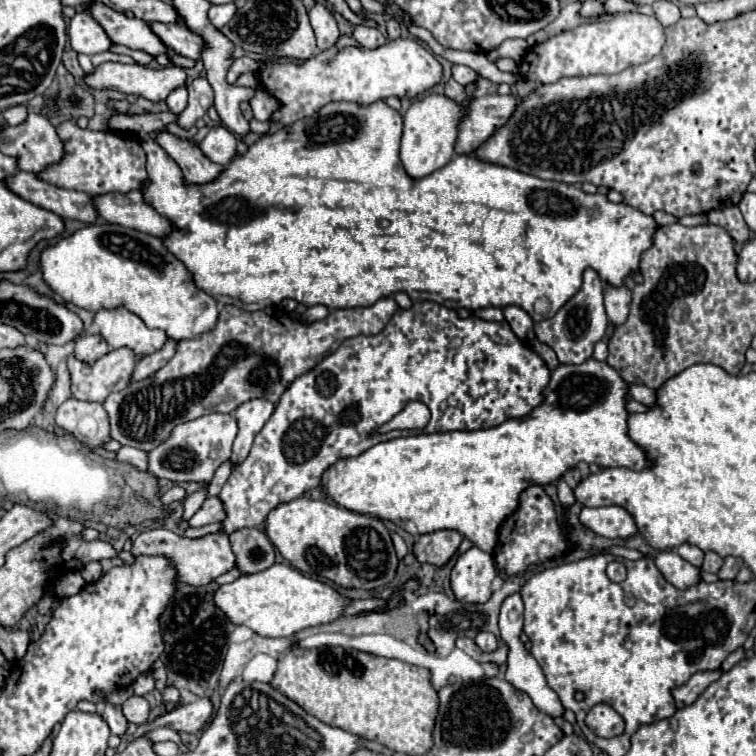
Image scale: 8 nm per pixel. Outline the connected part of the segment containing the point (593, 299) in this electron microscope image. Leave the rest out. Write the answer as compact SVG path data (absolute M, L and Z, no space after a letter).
M588 268L584 272L582 288L556 312L556 316L542 320L534 326L536 336L558 354L560 364L582 364L582 362L586 362L592 356L594 344L598 340L602 340L606 326L608 326L608 318L606 318L604 304L602 304L602 292L604 292L604 282L600 280L596 270Z

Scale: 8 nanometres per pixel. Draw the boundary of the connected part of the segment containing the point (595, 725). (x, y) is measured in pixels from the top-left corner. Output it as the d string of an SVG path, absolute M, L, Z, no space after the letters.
M596 704L586 714L586 726L600 738L612 738L624 730L622 718L608 704Z

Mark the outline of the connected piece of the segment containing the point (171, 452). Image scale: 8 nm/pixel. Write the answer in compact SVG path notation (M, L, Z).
M212 412L200 416L198 420L190 420L186 424L178 424L170 436L158 444L158 448L148 452L148 470L156 478L168 478L172 482L202 482L208 484L216 472L216 468L230 458L232 442L236 438L238 426L232 414Z

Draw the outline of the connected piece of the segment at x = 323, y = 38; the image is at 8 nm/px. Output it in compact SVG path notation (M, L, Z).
M314 4L308 14L318 40L318 50L328 50L330 46L334 46L340 32L338 32L338 24L334 20L332 10L328 10L324 4Z

